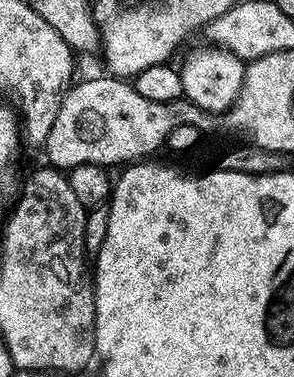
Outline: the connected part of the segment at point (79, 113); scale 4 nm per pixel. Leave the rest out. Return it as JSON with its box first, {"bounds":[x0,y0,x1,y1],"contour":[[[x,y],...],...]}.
{"bounds":[42,76,209,172],"contour":[[[115,76],[85,77],[80,81],[84,82],[77,81],[64,91],[58,116],[54,116],[50,136],[42,147],[52,161],[49,163],[61,172],[82,164],[105,168],[135,164],[155,155],[152,153],[164,146],[170,131],[181,124],[194,124],[201,132],[207,131],[209,114],[184,98],[173,102],[146,100],[131,81]]]}

